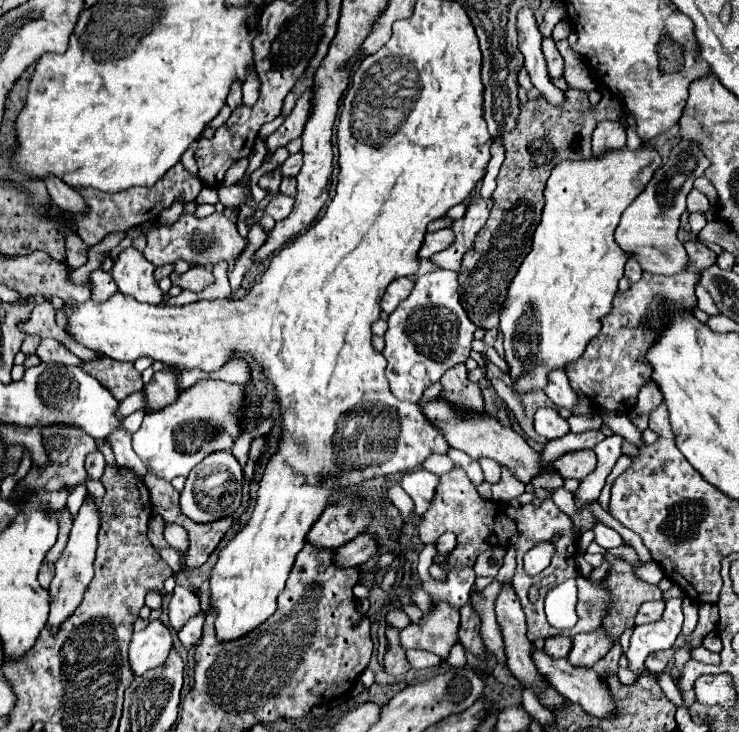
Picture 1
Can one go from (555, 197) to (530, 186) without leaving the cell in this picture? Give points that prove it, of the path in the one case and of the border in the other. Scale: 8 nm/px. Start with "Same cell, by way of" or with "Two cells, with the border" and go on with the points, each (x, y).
Two cells, with the border (532, 247), (534, 232), (541, 222), (542, 210), (545, 204), (544, 190), (552, 168), (556, 164), (569, 159), (586, 159), (591, 156)

